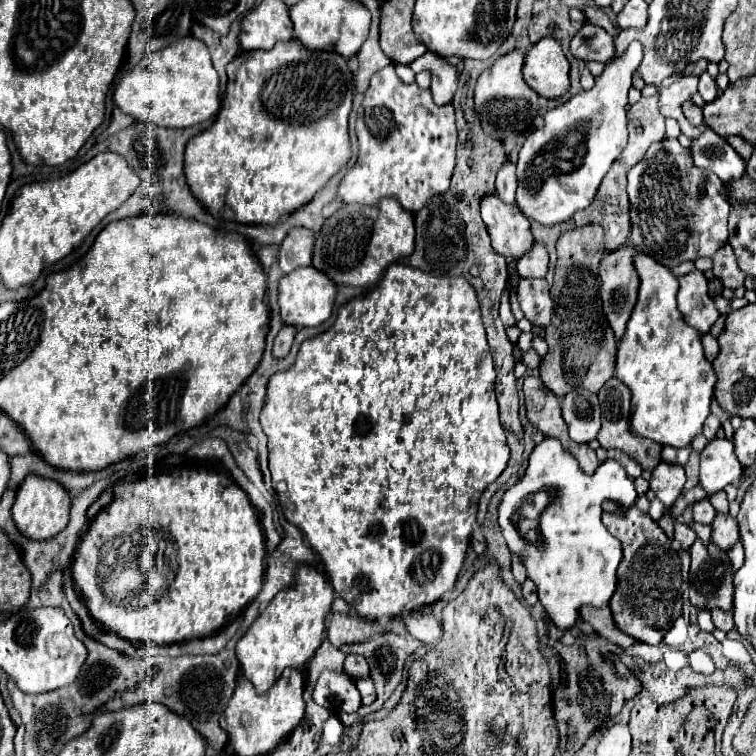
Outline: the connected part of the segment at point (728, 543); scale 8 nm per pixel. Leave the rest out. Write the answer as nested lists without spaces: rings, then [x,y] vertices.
[[[718,513],[712,521],[712,541],[722,549],[730,549],[740,539],[738,521],[730,515]]]

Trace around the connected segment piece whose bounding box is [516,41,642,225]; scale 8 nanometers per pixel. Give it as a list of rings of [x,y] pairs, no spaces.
[[[632,41],[630,47],[620,55],[612,57],[606,63],[604,71],[596,77],[596,83],[588,91],[580,91],[572,95],[566,103],[546,111],[544,127],[532,131],[520,149],[518,157],[518,191],[516,191],[516,205],[522,213],[530,219],[536,219],[542,225],[554,225],[568,221],[576,211],[586,209],[604,175],[608,173],[614,159],[622,153],[628,143],[628,119],[626,119],[626,105],[628,105],[628,89],[632,87],[632,73],[642,61],[642,45],[640,41]]]

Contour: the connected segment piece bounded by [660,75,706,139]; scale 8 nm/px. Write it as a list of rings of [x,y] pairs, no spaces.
[[[682,75],[676,83],[670,87],[660,87],[660,113],[664,117],[674,117],[680,126],[680,130],[690,139],[694,139],[704,131],[706,124],[699,127],[690,125],[684,116],[682,106],[684,101],[690,99],[690,95],[696,91],[696,77]]]

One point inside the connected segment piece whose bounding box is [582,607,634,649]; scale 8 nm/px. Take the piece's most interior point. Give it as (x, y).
(601, 619)

